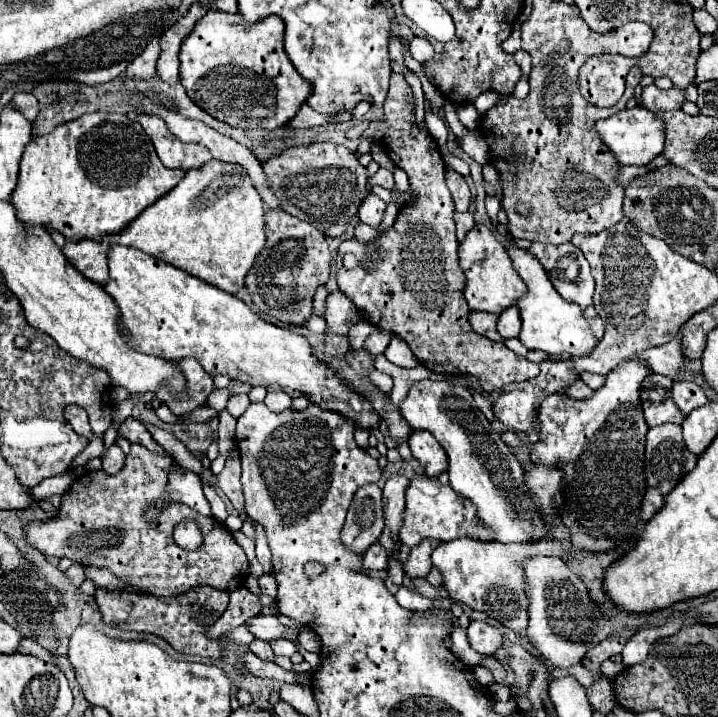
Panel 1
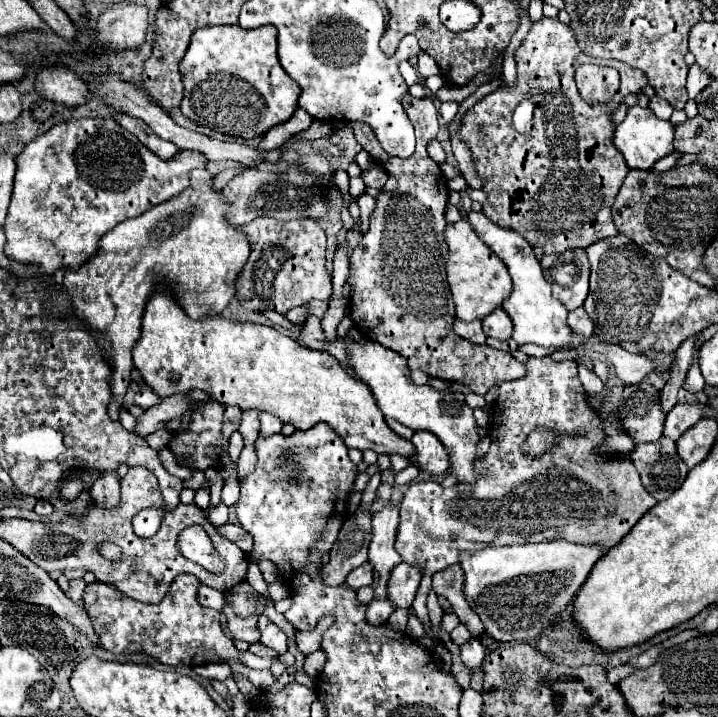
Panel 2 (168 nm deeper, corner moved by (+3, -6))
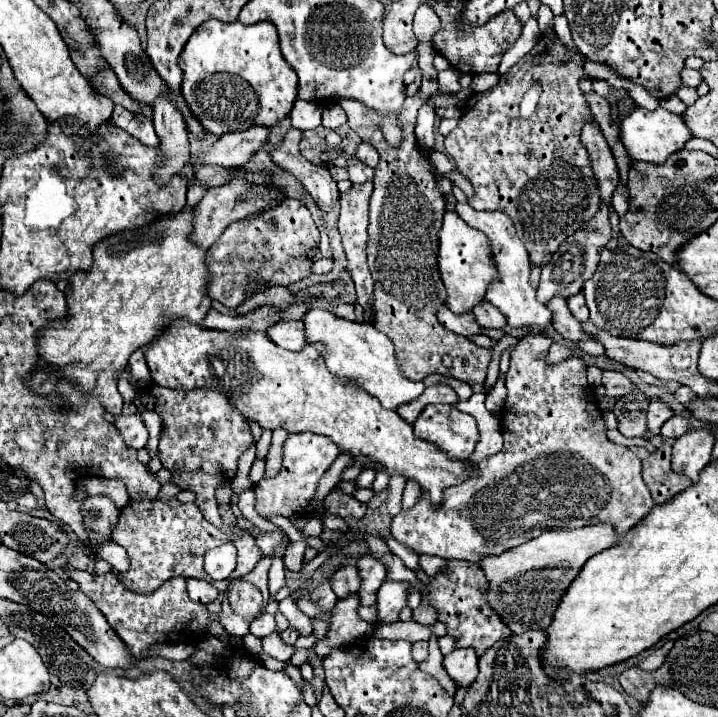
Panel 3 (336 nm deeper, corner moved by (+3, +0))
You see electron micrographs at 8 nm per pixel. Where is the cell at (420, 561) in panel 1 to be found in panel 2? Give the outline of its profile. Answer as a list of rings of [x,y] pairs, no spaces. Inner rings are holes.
[[[400,563],[390,579],[388,579],[388,601],[396,607],[396,609],[410,609],[414,595],[418,591],[420,585],[420,569],[412,567],[408,563]]]

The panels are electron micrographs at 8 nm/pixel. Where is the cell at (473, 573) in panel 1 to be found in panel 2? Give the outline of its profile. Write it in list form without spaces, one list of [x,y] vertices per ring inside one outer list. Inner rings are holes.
[[[566,539],[536,543],[536,545],[512,545],[512,547],[486,547],[480,551],[462,551],[460,565],[466,575],[466,601],[482,619],[486,633],[496,641],[530,641],[536,639],[544,627],[550,627],[572,601],[572,595],[582,587],[598,557],[604,555],[598,545],[576,545]]]

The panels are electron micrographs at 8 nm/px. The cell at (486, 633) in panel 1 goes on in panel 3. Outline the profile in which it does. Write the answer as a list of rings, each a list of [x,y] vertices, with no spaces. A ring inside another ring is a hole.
[[[454,649],[444,657],[444,669],[458,687],[468,687],[478,677],[476,649]]]

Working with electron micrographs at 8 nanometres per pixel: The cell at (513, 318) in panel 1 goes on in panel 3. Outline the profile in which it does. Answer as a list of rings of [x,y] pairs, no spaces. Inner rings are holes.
[[[482,301],[472,309],[476,321],[482,327],[494,327],[494,329],[504,329],[506,327],[506,317],[504,313],[500,313],[500,309],[496,309],[492,303]]]

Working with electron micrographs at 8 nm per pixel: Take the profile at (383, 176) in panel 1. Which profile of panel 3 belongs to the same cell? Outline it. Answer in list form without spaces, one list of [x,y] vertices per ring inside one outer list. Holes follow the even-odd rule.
[[[368,143],[358,145],[356,157],[358,157],[364,165],[368,165],[368,167],[372,167],[372,169],[376,169],[376,165],[378,165],[378,151],[376,151],[372,145],[368,145]]]

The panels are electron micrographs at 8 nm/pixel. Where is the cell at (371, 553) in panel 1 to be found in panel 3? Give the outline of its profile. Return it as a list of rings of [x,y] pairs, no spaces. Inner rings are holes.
[[[346,565],[340,567],[334,575],[332,575],[332,589],[338,595],[338,599],[356,593],[360,589],[360,571],[356,565]]]

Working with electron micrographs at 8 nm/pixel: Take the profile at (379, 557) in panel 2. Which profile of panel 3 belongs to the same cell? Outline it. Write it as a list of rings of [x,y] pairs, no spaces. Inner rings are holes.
[[[364,553],[356,565],[360,567],[360,577],[362,577],[362,587],[358,591],[360,601],[362,601],[362,605],[374,605],[376,593],[386,579],[386,567],[372,553]]]

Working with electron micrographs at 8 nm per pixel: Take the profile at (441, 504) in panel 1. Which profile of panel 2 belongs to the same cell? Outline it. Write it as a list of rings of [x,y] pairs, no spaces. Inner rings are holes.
[[[530,357],[524,365],[526,375],[522,379],[506,381],[500,385],[500,395],[494,403],[490,423],[492,443],[488,453],[476,461],[476,473],[480,473],[476,483],[462,483],[454,487],[442,487],[434,481],[414,483],[406,491],[400,505],[400,525],[394,549],[400,553],[404,563],[420,567],[422,571],[422,583],[412,609],[424,623],[424,629],[430,627],[426,609],[428,579],[436,571],[460,563],[462,551],[476,551],[492,545],[502,547],[520,543],[542,543],[552,539],[614,547],[640,521],[640,517],[656,505],[656,499],[642,487],[640,475],[628,457],[604,459],[604,455],[600,453],[600,445],[606,437],[604,421],[588,403],[588,395],[578,379],[578,363],[554,361],[550,357]],[[534,429],[554,431],[558,435],[558,445],[552,445],[552,449],[544,451],[540,457],[526,455],[522,451],[522,445]]]

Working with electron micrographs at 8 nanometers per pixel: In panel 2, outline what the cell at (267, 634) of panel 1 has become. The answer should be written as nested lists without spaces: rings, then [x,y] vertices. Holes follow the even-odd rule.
[[[226,605],[222,611],[228,619],[228,631],[232,633],[232,639],[242,639],[246,643],[256,643],[260,639],[260,631],[256,627],[258,623],[258,615],[250,617],[250,619],[242,619],[238,615],[232,613],[232,609]]]

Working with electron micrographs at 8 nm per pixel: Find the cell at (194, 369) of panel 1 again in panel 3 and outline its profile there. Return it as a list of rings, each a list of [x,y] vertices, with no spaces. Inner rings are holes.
[[[134,413],[134,415],[122,415],[122,417],[116,417],[114,425],[118,427],[118,431],[122,433],[124,441],[128,447],[132,449],[142,449],[148,441],[148,429],[140,417],[140,413]]]

